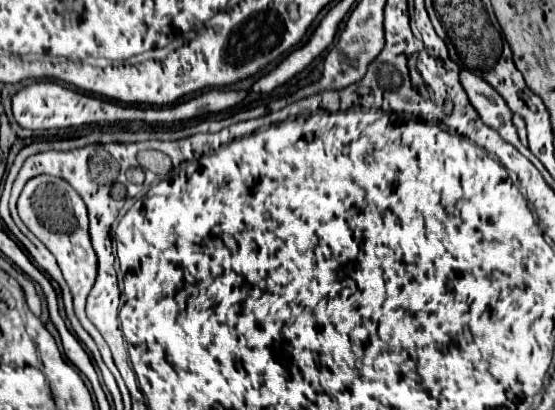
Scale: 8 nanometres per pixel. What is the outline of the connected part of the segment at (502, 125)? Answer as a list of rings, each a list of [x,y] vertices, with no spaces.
[[[463,69],[459,73],[459,81],[469,97],[469,103],[481,117],[481,121],[485,125],[493,127],[507,143],[513,143],[515,147],[519,147],[521,143],[517,139],[517,131],[511,123],[511,111],[505,105],[503,97],[497,91],[493,91],[493,87],[487,85],[481,77],[473,75],[467,69]]]

